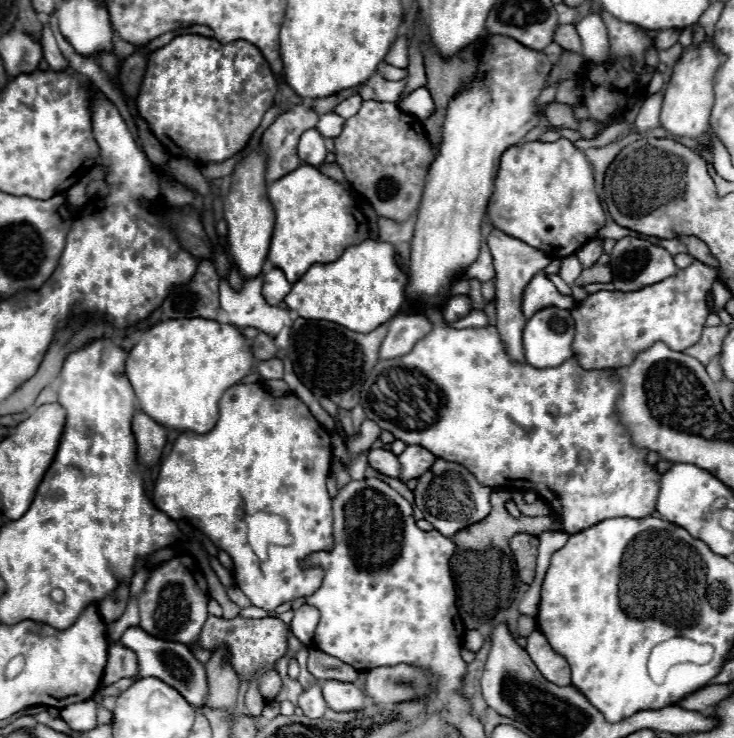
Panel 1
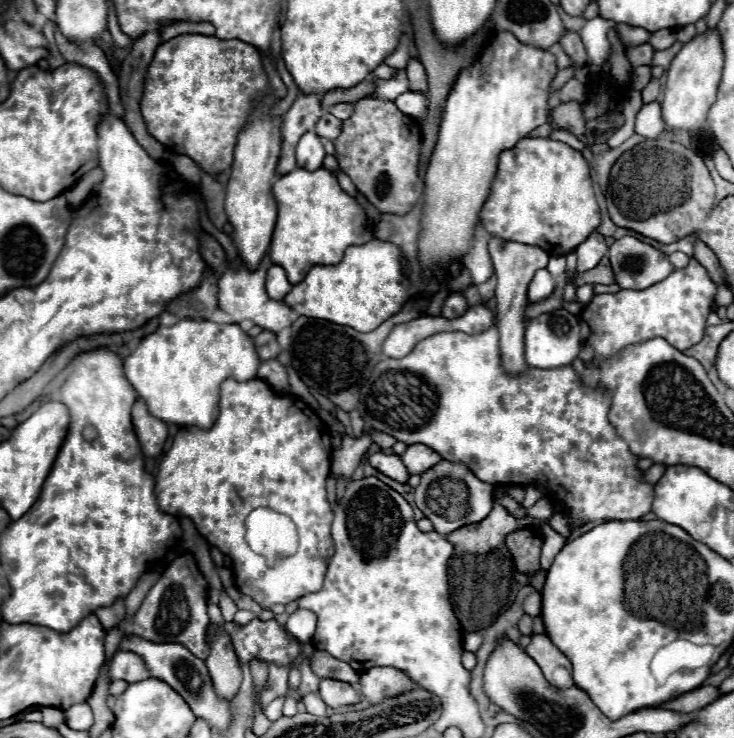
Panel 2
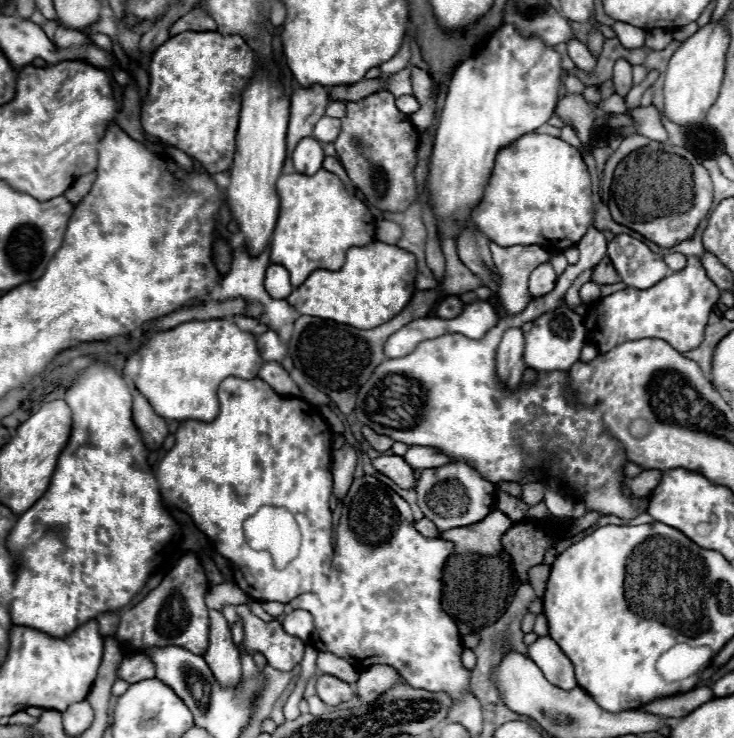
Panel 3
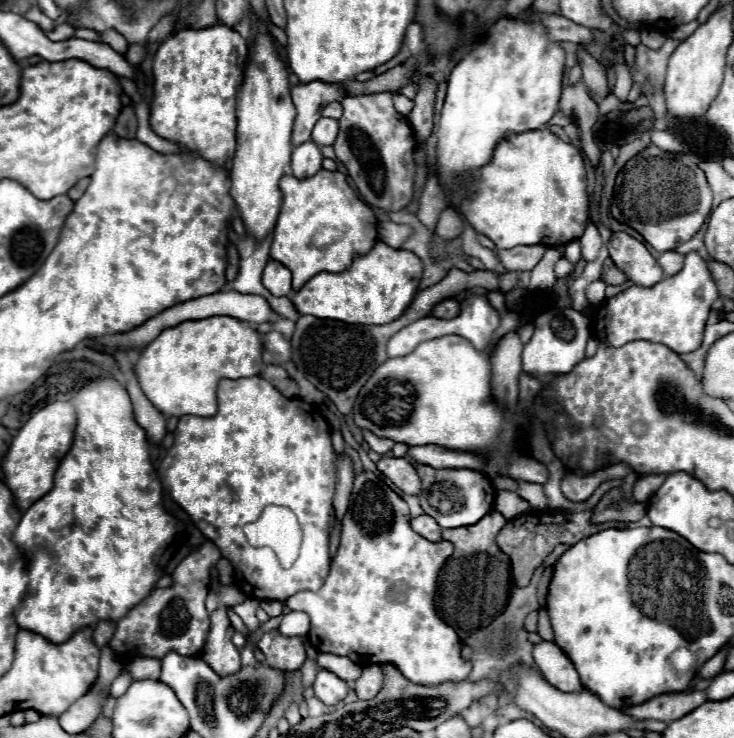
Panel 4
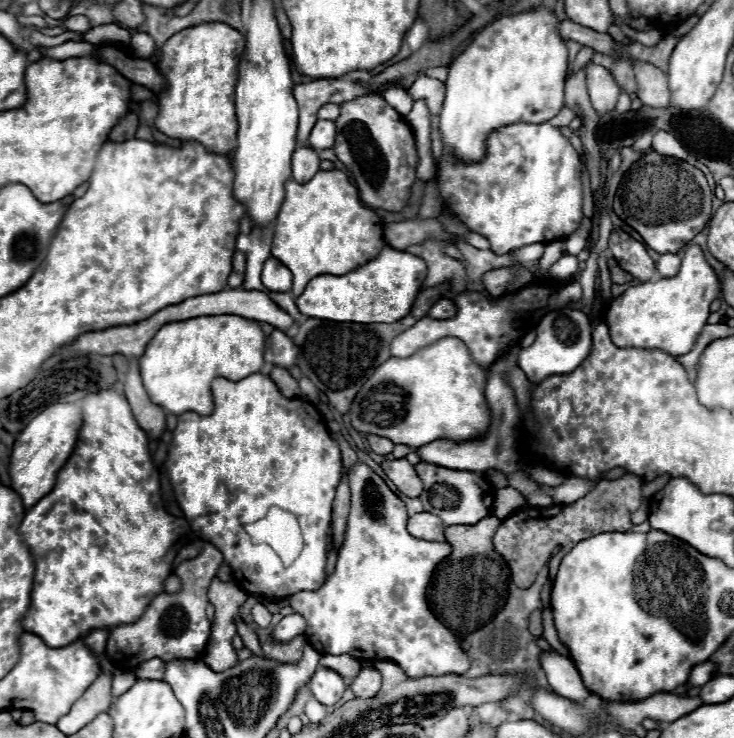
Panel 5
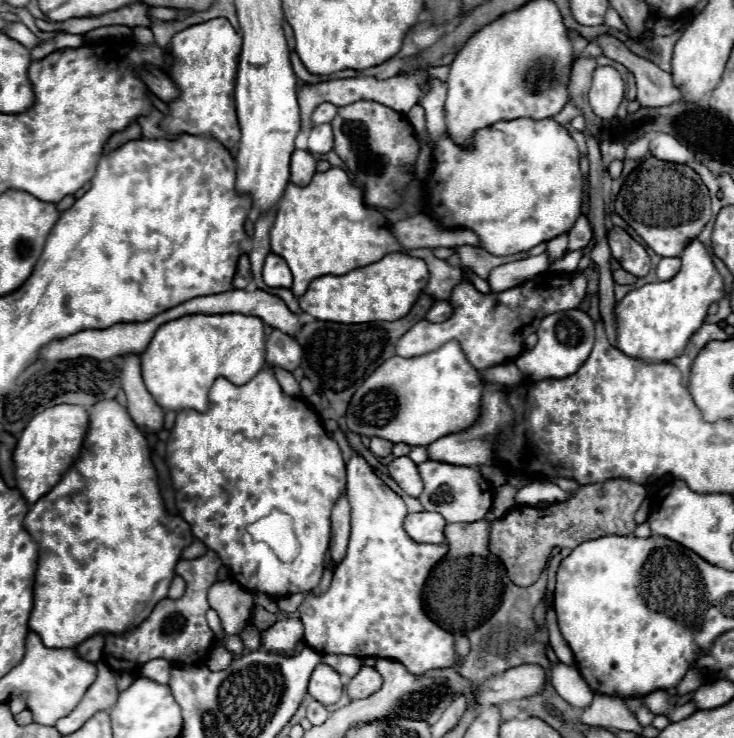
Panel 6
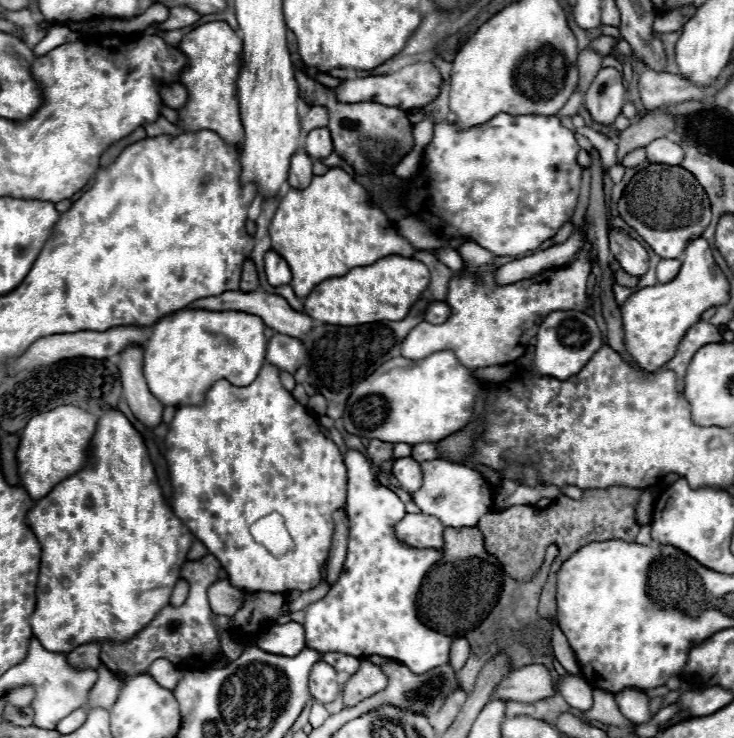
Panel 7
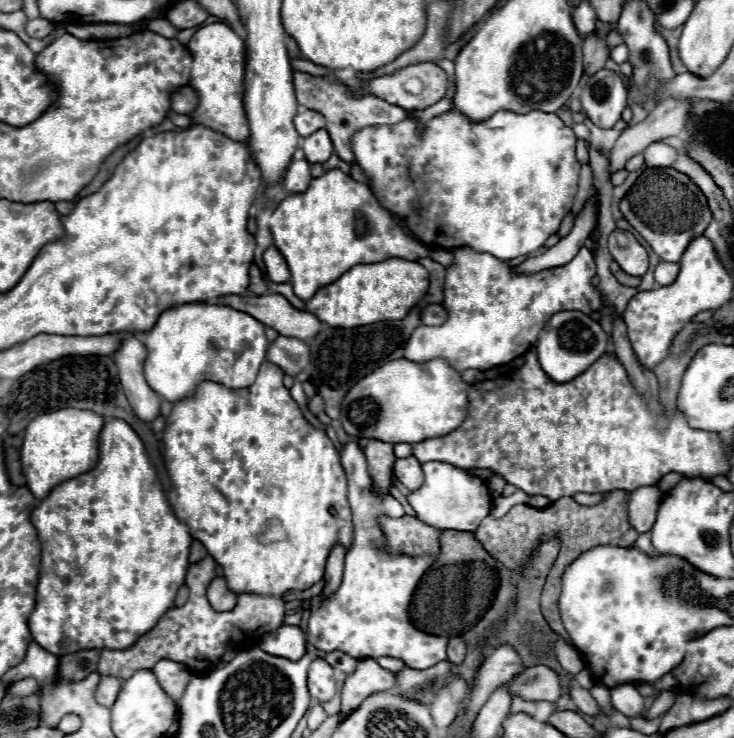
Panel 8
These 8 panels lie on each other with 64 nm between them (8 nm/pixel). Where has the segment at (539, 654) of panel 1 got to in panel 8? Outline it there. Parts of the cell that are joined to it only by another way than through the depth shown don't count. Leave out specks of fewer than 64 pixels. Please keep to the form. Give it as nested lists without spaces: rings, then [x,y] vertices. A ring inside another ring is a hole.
[[[570,688],[570,698],[574,700],[574,704],[588,716],[598,716],[600,708],[594,702],[594,698],[590,696],[590,692],[586,688]]]

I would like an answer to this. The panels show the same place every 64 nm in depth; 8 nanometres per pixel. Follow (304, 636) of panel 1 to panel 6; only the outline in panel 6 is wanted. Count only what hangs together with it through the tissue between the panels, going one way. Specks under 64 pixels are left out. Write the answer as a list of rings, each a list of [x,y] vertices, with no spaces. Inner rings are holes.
[[[298,618],[280,620],[262,632],[262,648],[268,652],[292,652],[302,642],[302,622]]]

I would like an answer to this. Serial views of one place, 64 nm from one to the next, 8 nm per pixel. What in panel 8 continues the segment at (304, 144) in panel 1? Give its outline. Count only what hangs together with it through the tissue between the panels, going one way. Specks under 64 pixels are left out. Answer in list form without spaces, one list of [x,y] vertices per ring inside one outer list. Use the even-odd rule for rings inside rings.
[[[294,160],[294,162],[290,162],[282,184],[288,190],[288,194],[298,194],[308,188],[310,180],[312,180],[310,164],[306,160]]]

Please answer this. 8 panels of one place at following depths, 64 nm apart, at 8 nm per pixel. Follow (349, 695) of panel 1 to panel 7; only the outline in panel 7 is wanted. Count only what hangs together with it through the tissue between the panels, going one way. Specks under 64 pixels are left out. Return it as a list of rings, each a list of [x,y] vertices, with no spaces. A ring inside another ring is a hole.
[[[318,660],[312,666],[310,694],[314,696],[314,700],[318,700],[322,704],[328,704],[328,702],[336,700],[336,696],[340,694],[340,684],[336,682],[336,670],[330,664]]]

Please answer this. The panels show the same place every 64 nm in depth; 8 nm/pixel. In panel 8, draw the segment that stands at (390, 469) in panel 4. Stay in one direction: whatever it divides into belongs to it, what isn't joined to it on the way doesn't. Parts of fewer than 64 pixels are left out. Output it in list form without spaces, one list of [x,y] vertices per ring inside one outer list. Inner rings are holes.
[[[414,456],[398,458],[396,464],[394,464],[394,474],[410,492],[416,492],[424,482],[424,474],[422,474],[422,468],[420,468],[420,462]]]

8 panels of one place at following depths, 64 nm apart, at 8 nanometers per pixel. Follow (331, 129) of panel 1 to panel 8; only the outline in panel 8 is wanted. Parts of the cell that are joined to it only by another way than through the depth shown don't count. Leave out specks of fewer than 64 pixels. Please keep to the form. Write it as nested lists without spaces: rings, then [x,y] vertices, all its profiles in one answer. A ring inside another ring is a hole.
[[[318,130],[312,136],[304,138],[302,150],[304,150],[304,158],[310,164],[324,164],[334,154],[334,148],[326,130]]]

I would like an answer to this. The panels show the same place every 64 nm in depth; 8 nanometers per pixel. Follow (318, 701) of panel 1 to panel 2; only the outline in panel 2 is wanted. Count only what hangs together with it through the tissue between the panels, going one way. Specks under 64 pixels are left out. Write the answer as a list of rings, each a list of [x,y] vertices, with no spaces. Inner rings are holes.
[[[306,694],[302,696],[302,702],[306,704],[306,712],[314,714],[314,716],[324,716],[326,714],[326,704],[322,702],[322,698],[318,694]]]

